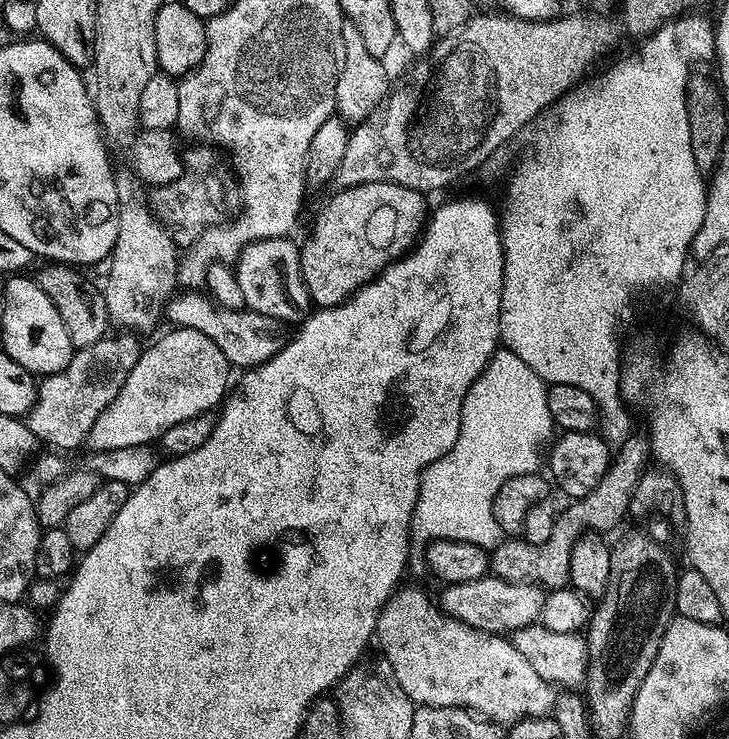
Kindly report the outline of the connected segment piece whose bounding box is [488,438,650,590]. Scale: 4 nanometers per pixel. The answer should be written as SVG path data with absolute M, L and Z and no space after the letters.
M633 438L624 443L609 463L606 474L590 494L571 501L568 509L561 511L556 517L554 534L546 538L546 542L535 544L523 538L504 538L491 549L488 566L491 575L500 576L504 580L523 580L535 582L545 589L565 587L569 583L568 567L570 566L570 550L577 536L585 530L604 530L612 528L620 519L628 516L630 498L634 494L634 486L638 486L641 476L646 471L644 459L649 459L650 452L645 441Z

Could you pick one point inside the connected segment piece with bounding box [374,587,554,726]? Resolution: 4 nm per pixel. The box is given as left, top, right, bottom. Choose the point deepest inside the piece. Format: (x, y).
(440, 661)

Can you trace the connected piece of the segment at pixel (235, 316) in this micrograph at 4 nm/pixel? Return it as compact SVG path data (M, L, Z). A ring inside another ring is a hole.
M190 292L186 296L180 295L173 295L169 300L166 309L167 319L172 319L171 323L177 328L193 328L206 334L222 350L233 369L259 368L261 364L274 358L283 350L286 335L284 336L285 325L281 321L270 318L266 314L247 310L232 312L229 309L221 308L204 294L198 296L194 292Z

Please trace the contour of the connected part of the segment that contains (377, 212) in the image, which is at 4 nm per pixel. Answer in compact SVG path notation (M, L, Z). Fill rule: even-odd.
M390 182L356 184L353 188L341 187L328 200L328 205L316 216L308 241L300 248L300 269L306 282L308 296L317 309L343 304L358 289L375 280L388 265L408 255L419 241L425 227L430 207L425 193Z

